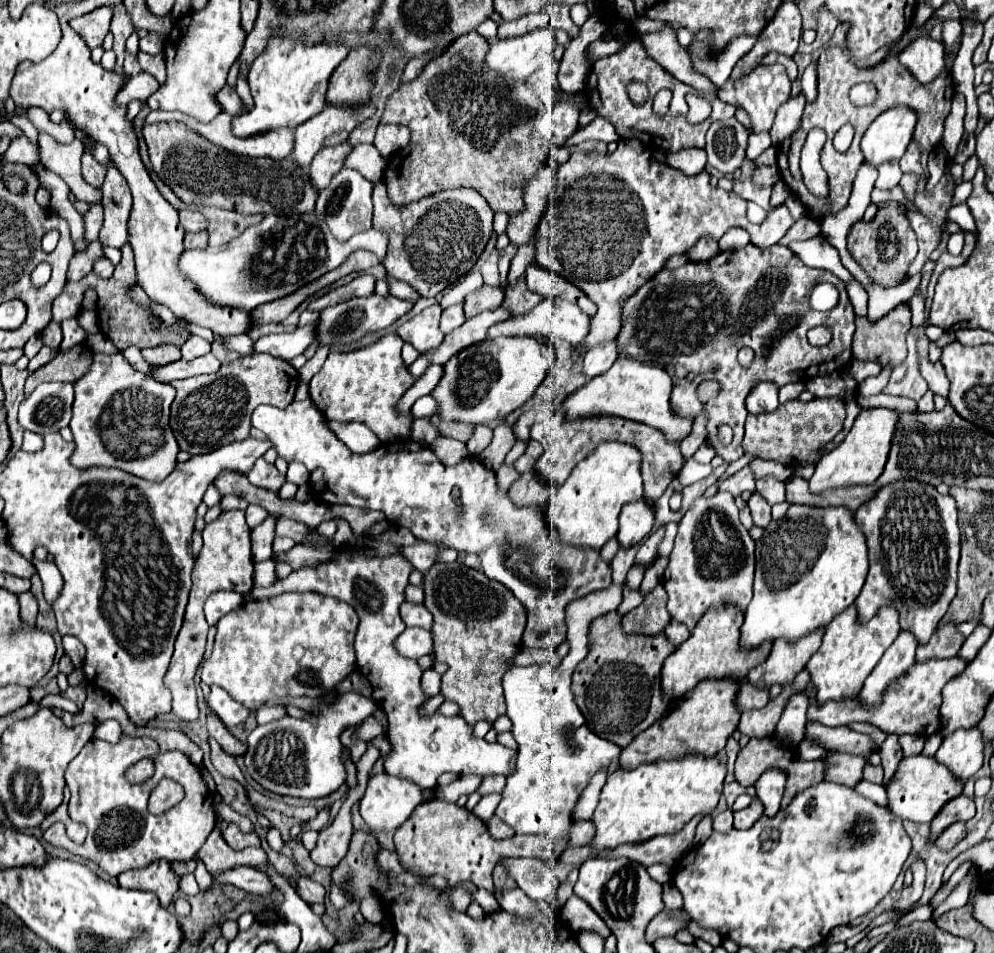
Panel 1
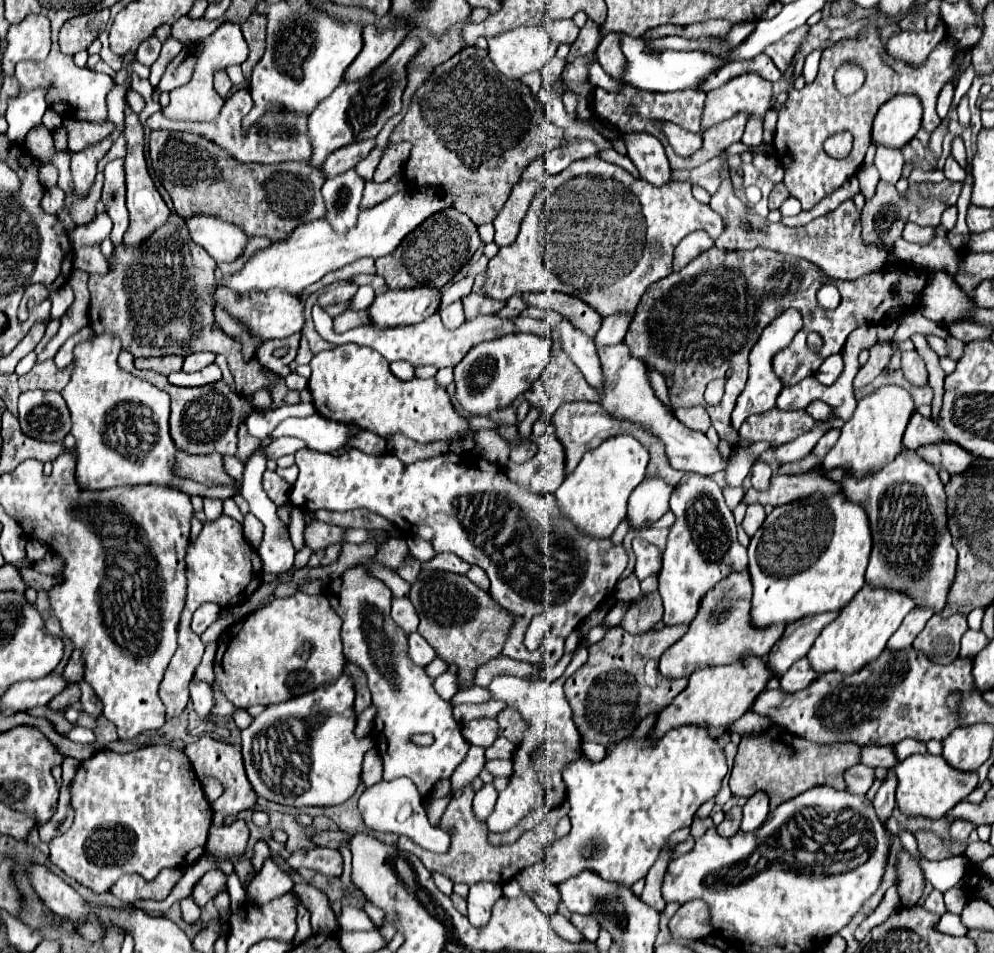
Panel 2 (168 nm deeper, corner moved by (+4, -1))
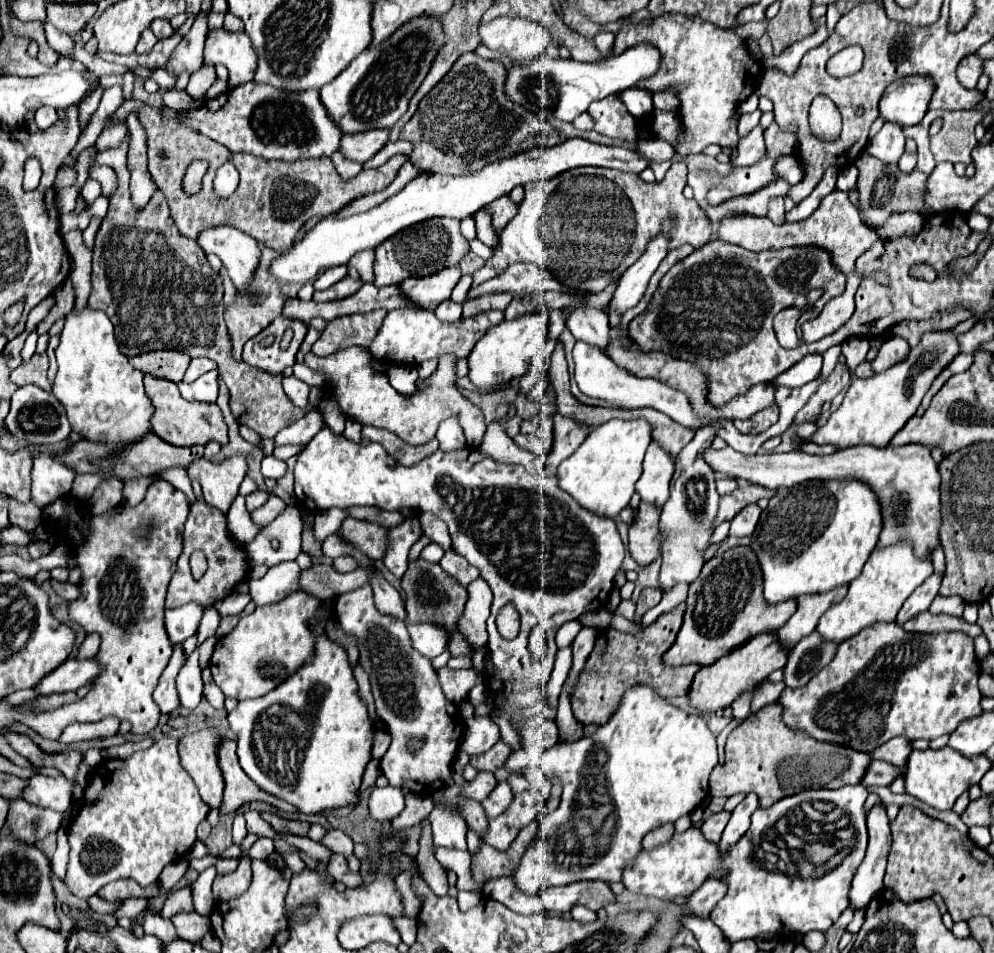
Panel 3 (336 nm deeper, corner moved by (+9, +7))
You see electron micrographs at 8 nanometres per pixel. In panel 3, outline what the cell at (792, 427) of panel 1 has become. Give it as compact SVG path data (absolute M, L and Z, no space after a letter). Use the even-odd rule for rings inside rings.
M772 405L760 413L756 413L752 419L734 421L734 427L744 435L758 435L758 433L766 431L768 427L772 427L776 421L778 421L778 407Z

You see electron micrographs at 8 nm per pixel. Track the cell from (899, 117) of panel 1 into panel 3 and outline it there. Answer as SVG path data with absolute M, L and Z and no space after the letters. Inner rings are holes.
M912 75L890 83L880 99L880 115L902 127L918 125L928 111L934 93L934 81L926 75Z

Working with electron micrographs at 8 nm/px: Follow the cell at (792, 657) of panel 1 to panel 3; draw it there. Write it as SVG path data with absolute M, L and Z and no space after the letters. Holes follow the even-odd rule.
M838 587L836 591L828 591L824 595L802 595L798 599L798 609L796 613L788 619L788 623L778 629L780 641L784 645L796 645L804 635L810 635L816 625L818 619L826 613L826 609L830 609L834 603L838 603L844 595L846 595L848 587Z

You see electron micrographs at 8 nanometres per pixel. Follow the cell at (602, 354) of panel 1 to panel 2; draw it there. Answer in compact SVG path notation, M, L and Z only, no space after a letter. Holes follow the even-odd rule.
M611 315L609 319L603 319L603 325L595 335L595 345L601 349L607 345L621 343L627 333L629 323L631 323L629 315Z

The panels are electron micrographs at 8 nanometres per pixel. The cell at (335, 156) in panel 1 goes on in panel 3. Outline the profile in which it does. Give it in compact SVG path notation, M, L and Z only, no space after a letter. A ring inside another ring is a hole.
M372 129L372 131L344 135L340 151L348 155L348 159L366 163L388 143L388 137L390 137L390 129Z

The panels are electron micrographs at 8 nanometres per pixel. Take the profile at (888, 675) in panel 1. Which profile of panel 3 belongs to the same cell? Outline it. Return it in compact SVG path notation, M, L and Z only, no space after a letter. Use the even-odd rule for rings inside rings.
M932 573L920 587L916 587L912 591L912 595L904 601L900 613L898 613L898 619L896 623L902 625L906 623L908 619L912 619L914 615L922 613L922 611L928 611L932 599L938 595L938 589L940 589L940 583L942 583L942 575L940 573Z

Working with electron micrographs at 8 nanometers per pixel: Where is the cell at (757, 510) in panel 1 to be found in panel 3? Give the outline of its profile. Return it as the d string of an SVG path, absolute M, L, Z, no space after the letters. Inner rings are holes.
M756 503L744 507L744 511L740 511L740 515L736 515L736 519L732 519L730 537L746 537L746 535L752 535L754 529L756 529L756 523L758 523L760 513L762 513L762 509Z

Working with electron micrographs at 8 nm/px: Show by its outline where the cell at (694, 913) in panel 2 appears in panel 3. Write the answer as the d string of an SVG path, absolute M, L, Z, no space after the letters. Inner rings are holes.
M708 879L700 889L696 889L690 899L688 907L698 917L708 917L714 905L726 895L726 883L722 879Z

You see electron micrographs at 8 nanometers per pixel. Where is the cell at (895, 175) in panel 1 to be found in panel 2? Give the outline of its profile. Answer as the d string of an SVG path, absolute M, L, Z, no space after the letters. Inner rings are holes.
M877 149L875 153L875 167L881 175L881 181L895 185L901 177L903 169L903 155L901 151L889 151L889 149Z

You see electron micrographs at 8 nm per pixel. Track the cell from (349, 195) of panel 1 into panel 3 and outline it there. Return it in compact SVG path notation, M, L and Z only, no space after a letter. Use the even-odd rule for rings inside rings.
M336 151L332 155L332 163L334 163L334 167L336 167L336 171L340 173L342 179L352 179L352 177L356 177L362 171L362 163L346 159L340 151Z

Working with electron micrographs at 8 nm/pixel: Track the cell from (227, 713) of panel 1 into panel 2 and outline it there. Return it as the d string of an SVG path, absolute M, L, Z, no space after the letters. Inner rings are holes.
M193 681L189 685L191 689L191 701L201 719L207 719L215 707L215 691L211 683L205 681Z

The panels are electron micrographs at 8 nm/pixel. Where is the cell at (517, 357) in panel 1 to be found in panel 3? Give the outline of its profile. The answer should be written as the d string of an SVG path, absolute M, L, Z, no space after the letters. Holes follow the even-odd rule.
M544 305L534 313L524 313L512 321L498 323L474 345L468 357L470 363L468 379L476 387L494 389L502 383L512 381L514 377L522 377L528 371L532 357L538 353L538 349L544 347L546 337L548 337L548 309Z

